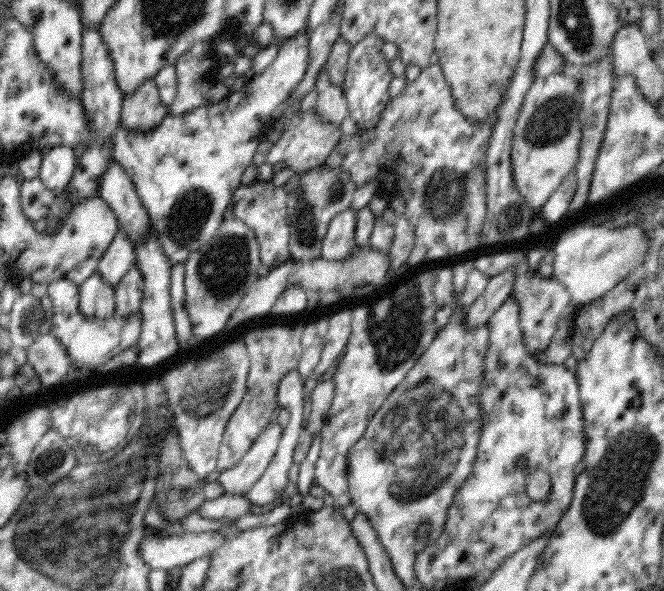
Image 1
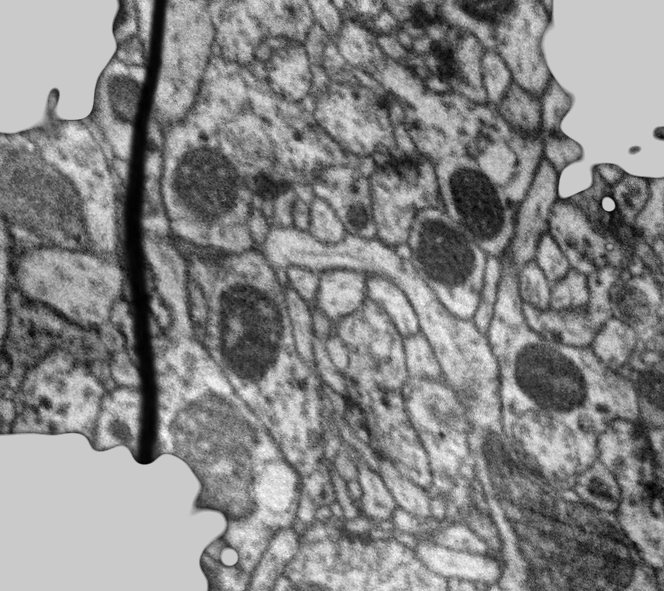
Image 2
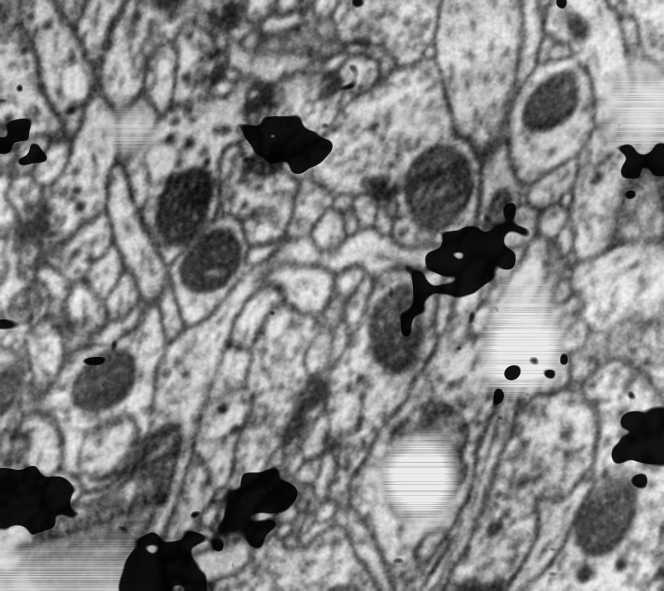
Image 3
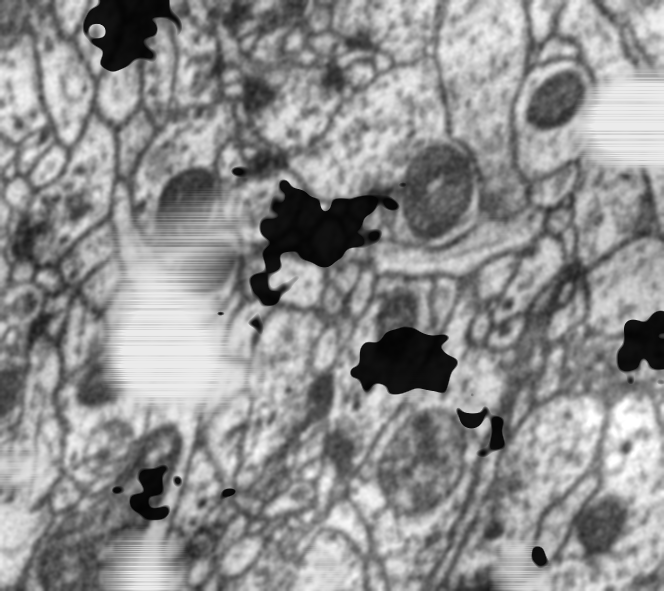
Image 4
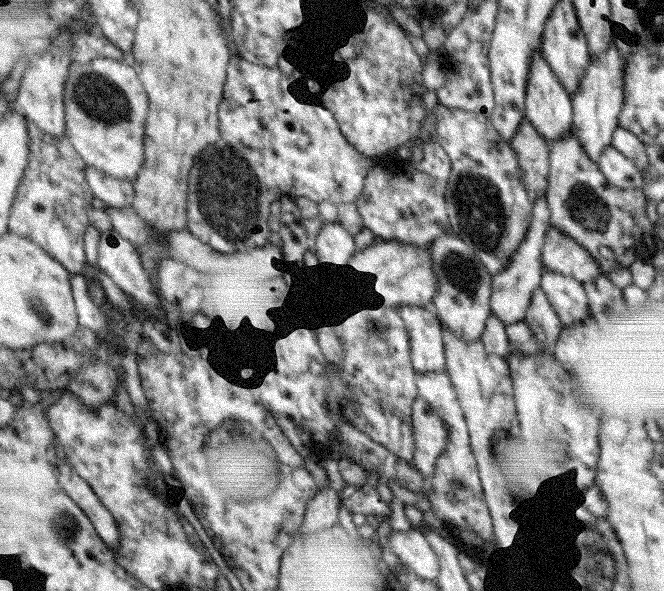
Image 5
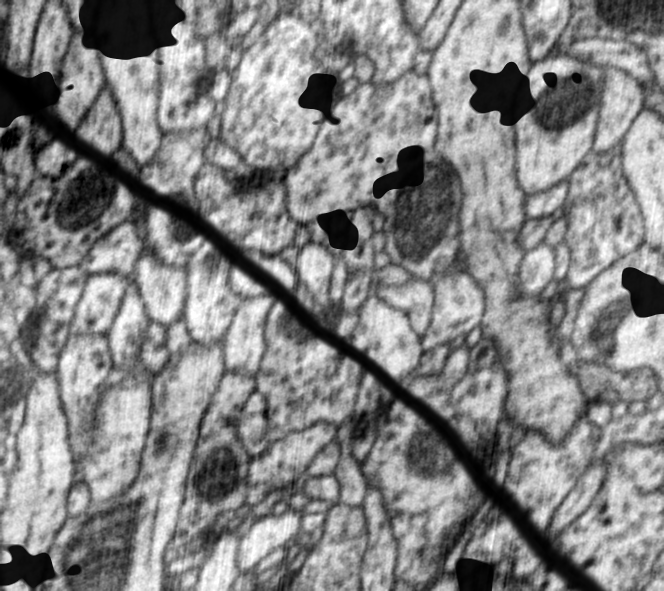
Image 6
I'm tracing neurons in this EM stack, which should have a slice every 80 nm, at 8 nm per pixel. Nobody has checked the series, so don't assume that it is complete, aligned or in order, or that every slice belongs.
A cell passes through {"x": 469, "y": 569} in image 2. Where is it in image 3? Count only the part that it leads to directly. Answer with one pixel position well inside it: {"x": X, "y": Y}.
{"x": 215, "y": 564}

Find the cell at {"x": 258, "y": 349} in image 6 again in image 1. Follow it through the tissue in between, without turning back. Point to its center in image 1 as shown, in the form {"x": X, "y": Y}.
{"x": 292, "y": 304}

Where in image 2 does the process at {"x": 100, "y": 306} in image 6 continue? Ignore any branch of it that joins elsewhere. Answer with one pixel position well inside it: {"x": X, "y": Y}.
{"x": 552, "y": 262}

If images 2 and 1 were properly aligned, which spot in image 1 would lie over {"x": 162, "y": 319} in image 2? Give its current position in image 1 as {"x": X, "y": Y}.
{"x": 472, "y": 302}

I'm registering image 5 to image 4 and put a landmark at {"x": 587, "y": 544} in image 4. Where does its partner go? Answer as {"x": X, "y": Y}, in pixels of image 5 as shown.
{"x": 76, "y": 544}

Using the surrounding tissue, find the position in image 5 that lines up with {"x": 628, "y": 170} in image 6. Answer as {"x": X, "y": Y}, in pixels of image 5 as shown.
{"x": 27, "y": 162}

